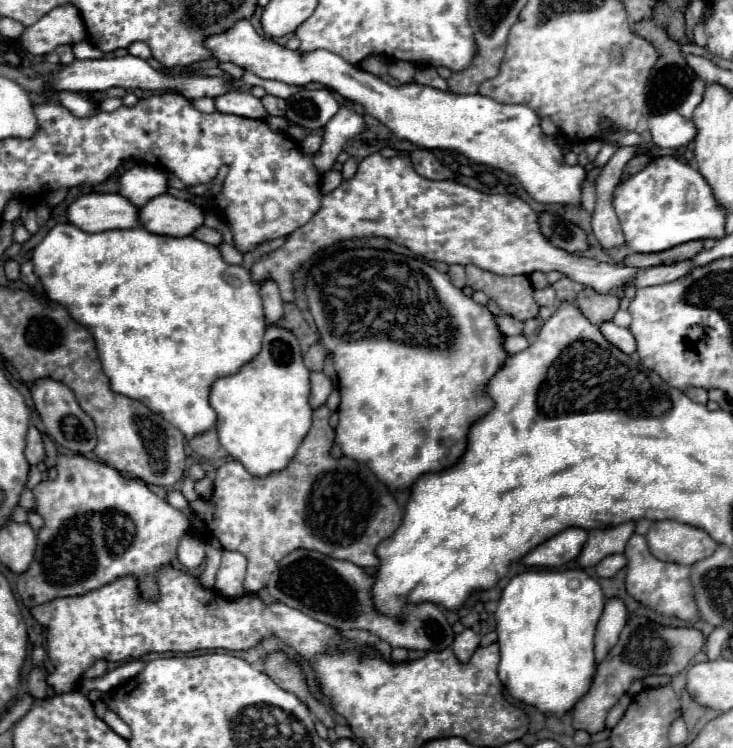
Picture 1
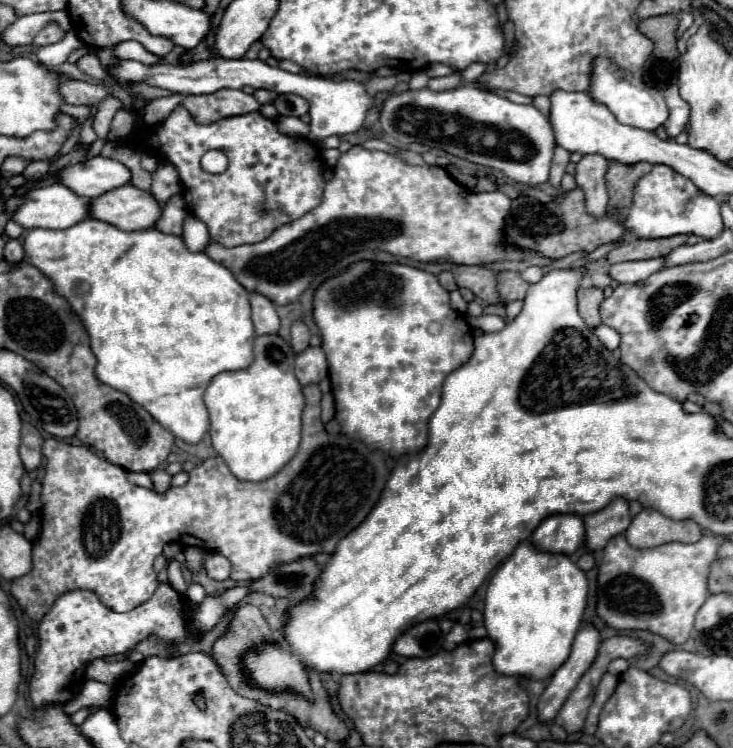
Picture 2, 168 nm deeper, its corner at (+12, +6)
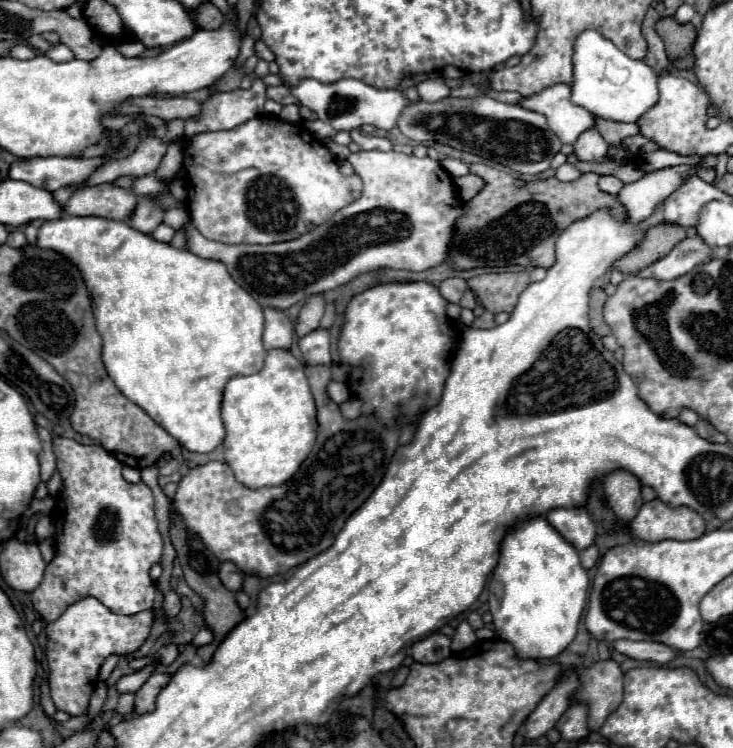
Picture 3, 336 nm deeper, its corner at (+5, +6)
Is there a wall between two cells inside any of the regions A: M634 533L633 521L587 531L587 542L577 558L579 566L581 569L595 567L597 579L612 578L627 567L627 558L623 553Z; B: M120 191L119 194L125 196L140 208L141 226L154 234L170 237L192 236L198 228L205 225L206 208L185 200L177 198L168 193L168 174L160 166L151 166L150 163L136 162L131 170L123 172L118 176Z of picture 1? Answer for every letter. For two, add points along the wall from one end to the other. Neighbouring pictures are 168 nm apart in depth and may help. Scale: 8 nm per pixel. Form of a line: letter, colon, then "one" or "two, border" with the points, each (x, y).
A: two, border (622, 553), (606, 555), (594, 566)
B: two, border (167, 193), (152, 197), (140, 208)

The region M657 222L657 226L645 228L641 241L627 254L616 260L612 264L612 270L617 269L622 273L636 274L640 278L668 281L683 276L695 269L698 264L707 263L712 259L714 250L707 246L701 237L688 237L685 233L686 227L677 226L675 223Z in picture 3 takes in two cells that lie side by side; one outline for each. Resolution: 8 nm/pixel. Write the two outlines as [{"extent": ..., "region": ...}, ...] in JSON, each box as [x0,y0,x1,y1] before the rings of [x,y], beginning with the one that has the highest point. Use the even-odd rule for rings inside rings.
[{"extent":[612,222,688,274],"region":[[[657,222],[657,226],[645,228],[641,241],[627,254],[616,260],[612,264],[612,270],[636,274],[639,270],[667,256],[679,242],[688,237],[685,233],[686,227],[677,226],[675,223]]]},{"extent":[636,237,714,280],"region":[[[687,237],[667,256],[639,270],[636,275],[640,278],[655,278],[655,280],[674,280],[695,269],[698,264],[707,263],[713,255],[714,250],[707,246],[701,237]]]}]

